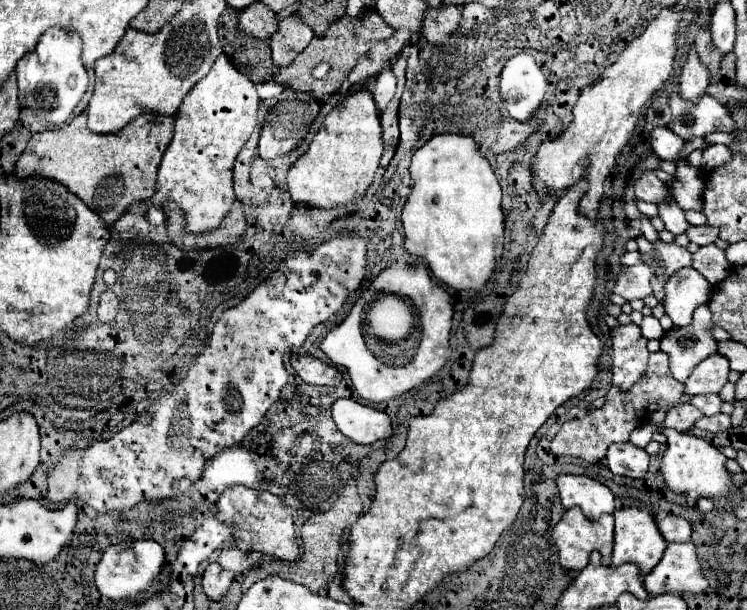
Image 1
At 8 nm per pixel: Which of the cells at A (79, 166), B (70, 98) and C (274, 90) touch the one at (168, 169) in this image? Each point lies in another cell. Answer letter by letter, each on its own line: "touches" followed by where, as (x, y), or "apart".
A: touches (162, 156)
B: apart
C: touches (257, 92)

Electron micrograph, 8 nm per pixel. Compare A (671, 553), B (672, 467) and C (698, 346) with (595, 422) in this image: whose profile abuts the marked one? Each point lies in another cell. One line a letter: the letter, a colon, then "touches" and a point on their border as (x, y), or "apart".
A: apart
B: apart
C: touches (669, 367)

